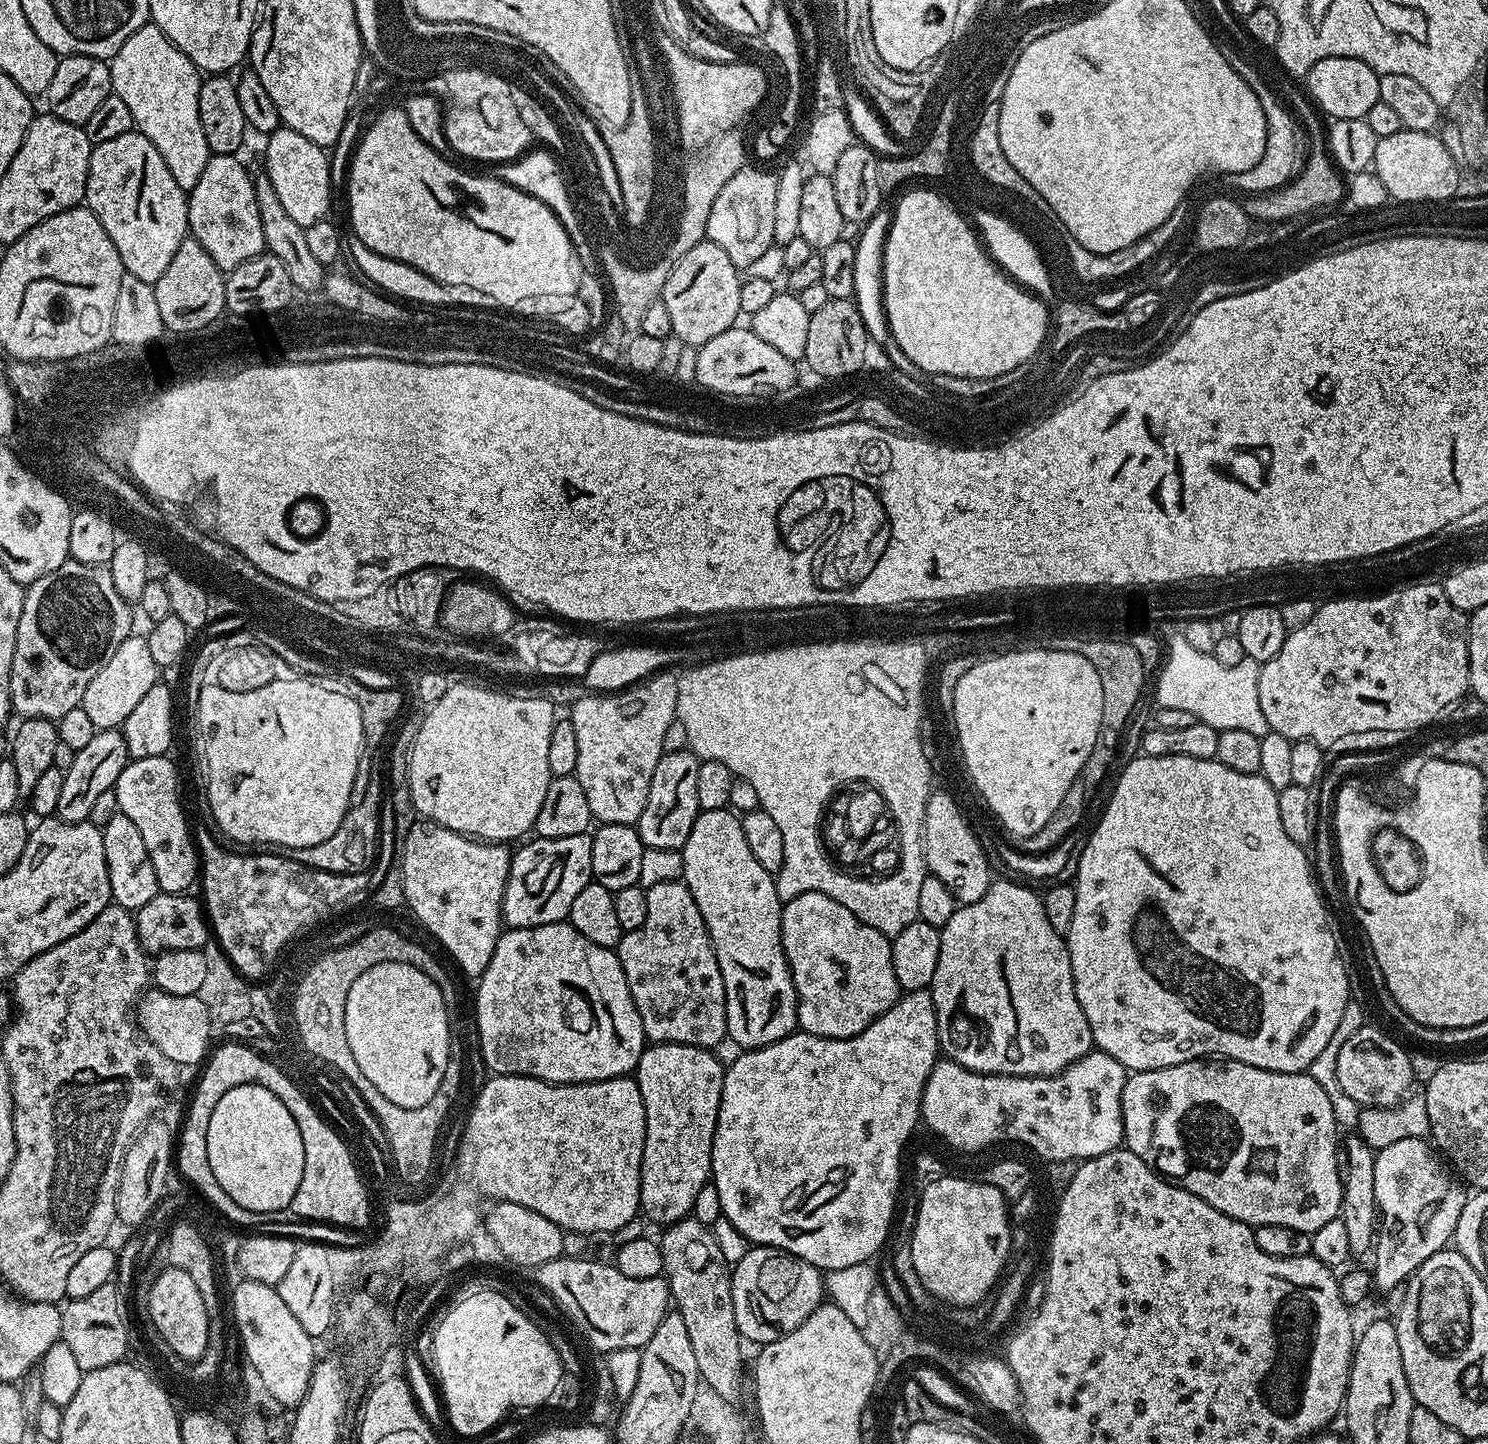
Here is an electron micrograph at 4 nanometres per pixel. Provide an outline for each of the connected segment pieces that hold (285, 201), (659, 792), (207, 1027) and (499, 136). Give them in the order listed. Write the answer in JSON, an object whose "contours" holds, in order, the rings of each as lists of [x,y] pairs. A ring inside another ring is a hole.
{"contours":[[[[283,126],[271,133],[267,140],[263,171],[270,178],[286,214],[290,214],[290,218],[294,218],[294,222],[298,222],[298,226],[305,229],[314,222],[325,219],[329,215],[328,207],[332,204],[332,168],[328,165],[329,153],[310,142],[310,138],[302,138],[298,130]]],[[[690,750],[683,752],[665,752],[654,774],[650,778],[650,790],[646,794],[646,806],[638,821],[638,831],[645,849],[657,848],[660,852],[672,852],[683,849],[686,838],[696,817],[700,815],[698,806],[698,766],[700,757]]],[[[159,990],[145,991],[135,1005],[134,1019],[146,1038],[150,1038],[150,1042],[154,1042],[158,1050],[162,1050],[162,1054],[166,1054],[166,1058],[173,1060],[177,1066],[199,1065],[209,1055],[208,1039],[212,1036],[214,1025],[208,1008],[197,995],[179,996]]],[[[456,69],[442,76],[442,119],[448,147],[468,160],[513,161],[529,151],[534,137],[514,106],[514,88],[503,75],[482,69]]]]}

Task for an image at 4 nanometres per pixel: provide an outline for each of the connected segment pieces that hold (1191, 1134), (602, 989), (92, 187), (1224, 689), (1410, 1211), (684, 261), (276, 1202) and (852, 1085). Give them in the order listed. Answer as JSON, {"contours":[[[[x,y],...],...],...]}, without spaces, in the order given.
{"contours":[[[[1205,1058],[1182,1062],[1178,1066],[1131,1073],[1122,1090],[1122,1122],[1124,1123],[1124,1144],[1129,1152],[1138,1154],[1142,1162],[1156,1169],[1166,1180],[1185,1188],[1190,1194],[1210,1202],[1222,1214],[1232,1216],[1246,1225],[1281,1224],[1294,1230],[1314,1233],[1331,1219],[1339,1217],[1340,1203],[1344,1200],[1342,1168],[1338,1163],[1338,1140],[1336,1144],[1336,1108],[1328,1092],[1308,1072],[1275,1072],[1250,1066],[1241,1060]]],[[[561,922],[501,931],[490,958],[490,966],[486,966],[484,973],[478,977],[477,984],[480,985],[476,988],[475,1026],[479,1033],[478,1047],[489,1073],[497,1076],[529,1076],[551,1084],[589,1084],[595,1080],[613,1080],[615,1076],[635,1073],[636,1064],[646,1047],[646,1037],[642,1030],[642,1018],[638,1018],[638,1010],[630,994],[630,986],[626,986],[626,974],[620,965],[620,957],[613,949],[594,946],[590,938],[582,938],[582,934],[578,934],[572,924]]],[[[133,130],[110,142],[95,145],[90,158],[84,200],[98,222],[102,222],[106,234],[110,234],[110,242],[114,242],[114,250],[118,250],[118,258],[122,258],[125,273],[156,285],[166,266],[170,266],[174,254],[178,254],[178,246],[182,246],[189,230],[187,195],[178,186],[178,182],[174,182],[170,170],[166,170],[166,162],[162,162],[162,154],[158,154],[154,142],[150,142],[150,138],[138,130]]],[[[1183,635],[1171,637],[1172,649],[1168,661],[1156,680],[1156,704],[1161,708],[1175,706],[1194,714],[1202,724],[1214,726],[1220,732],[1226,730],[1247,730],[1255,736],[1265,736],[1270,731],[1266,714],[1258,702],[1258,684],[1244,684],[1244,676],[1212,676],[1214,657],[1199,653],[1186,642]]],[[[1415,1136],[1402,1138],[1402,1142],[1394,1142],[1394,1146],[1376,1152],[1374,1198],[1382,1213],[1382,1227],[1374,1244],[1376,1284],[1381,1293],[1387,1294],[1393,1288],[1401,1287],[1426,1258],[1449,1247],[1458,1217],[1462,1215],[1466,1188],[1445,1167],[1433,1145],[1427,1139]]],[[[707,238],[701,240],[698,246],[686,250],[686,254],[671,265],[667,275],[662,298],[670,313],[672,335],[680,338],[684,345],[699,346],[710,342],[710,338],[718,338],[718,334],[737,323],[736,316],[741,315],[742,276],[722,246]]],[[[262,1085],[238,1086],[218,1098],[218,1106],[214,1106],[214,1114],[210,1114],[206,1145],[218,1186],[222,1186],[238,1206],[257,1214],[280,1214],[283,1208],[285,1211],[291,1205],[294,1194],[298,1194],[298,1182],[302,1182],[304,1169],[302,1134],[298,1134],[298,1122],[294,1122],[290,1110],[286,1110],[281,1100]]],[[[928,988],[905,991],[890,1010],[886,1010],[866,1030],[850,1038],[826,1038],[797,1030],[791,1036],[761,1048],[750,1048],[727,1065],[722,1086],[722,1102],[714,1130],[712,1147],[712,1174],[710,1183],[717,1188],[723,1216],[748,1240],[749,1245],[778,1248],[792,1256],[810,1262],[825,1273],[842,1270],[842,1266],[869,1263],[872,1255],[888,1240],[888,1227],[892,1224],[892,1211],[896,1208],[896,1191],[900,1188],[900,1155],[904,1143],[912,1136],[916,1124],[921,1123],[920,1103],[930,1070],[941,1055],[938,1038],[938,1018],[934,998]]]]}

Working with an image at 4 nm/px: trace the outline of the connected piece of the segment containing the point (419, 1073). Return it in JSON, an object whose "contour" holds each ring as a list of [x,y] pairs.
{"contour":[[[382,962],[354,978],[354,986],[350,986],[350,994],[346,998],[346,1042],[350,1042],[358,1070],[362,1070],[362,1074],[366,1074],[366,1078],[370,1078],[374,1087],[390,1098],[394,1106],[417,1108],[426,1106],[426,1102],[434,1098],[434,1090],[438,1090],[446,1074],[454,1035],[453,1025],[448,1021],[449,1011],[442,998],[442,990],[438,990],[438,986],[434,986],[434,982],[430,982],[430,978],[413,964]]]}

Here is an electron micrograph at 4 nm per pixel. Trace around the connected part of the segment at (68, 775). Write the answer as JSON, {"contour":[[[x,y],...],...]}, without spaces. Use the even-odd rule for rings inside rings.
{"contour":[[[120,728],[97,730],[92,741],[76,752],[73,764],[63,769],[64,781],[62,782],[62,792],[58,797],[55,819],[65,820],[71,824],[88,820],[91,812],[96,808],[96,803],[107,792],[109,795],[115,789],[118,774],[122,774],[129,759],[126,738]]]}

